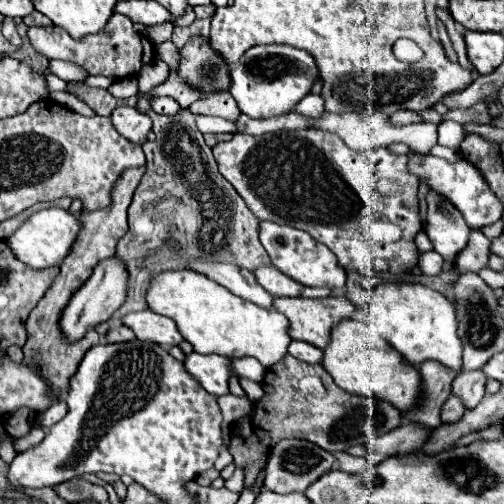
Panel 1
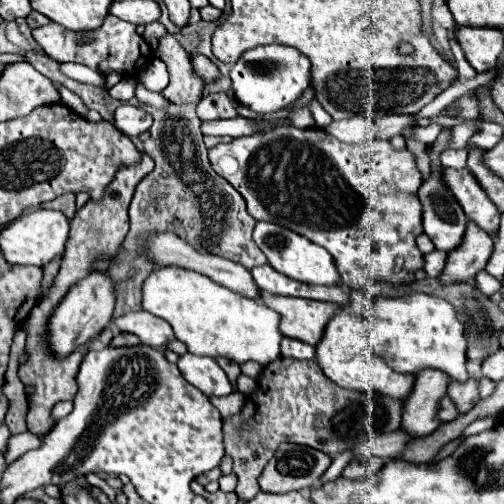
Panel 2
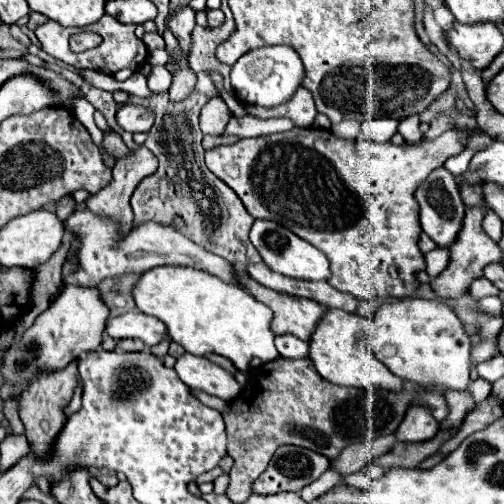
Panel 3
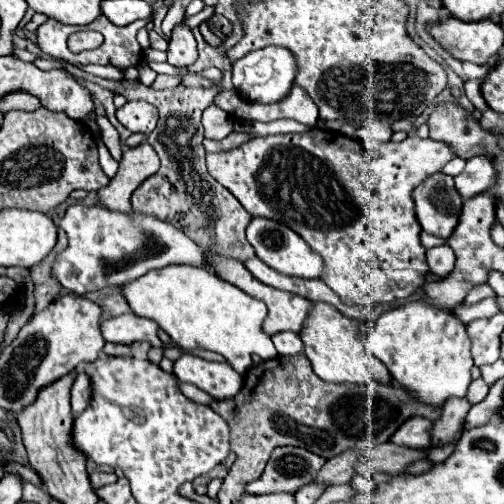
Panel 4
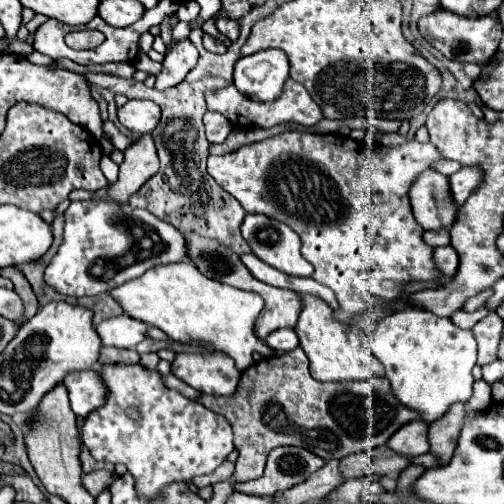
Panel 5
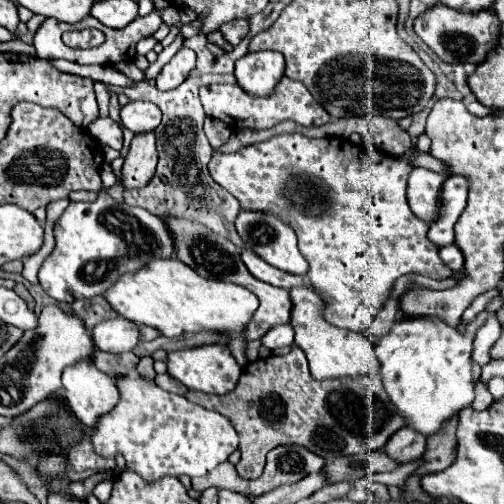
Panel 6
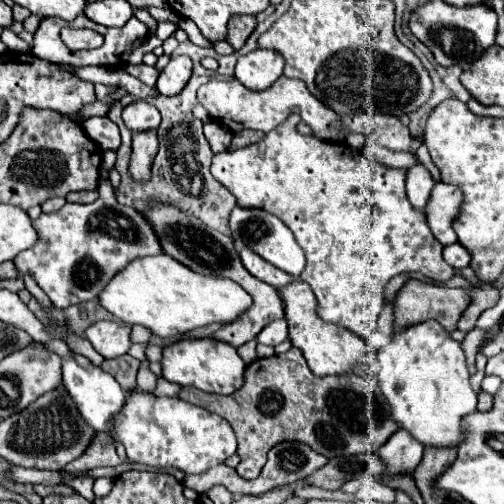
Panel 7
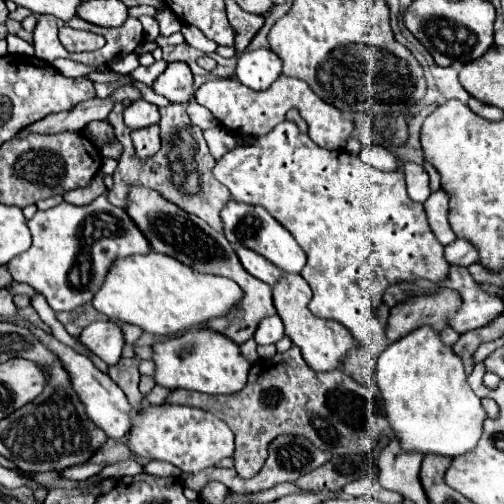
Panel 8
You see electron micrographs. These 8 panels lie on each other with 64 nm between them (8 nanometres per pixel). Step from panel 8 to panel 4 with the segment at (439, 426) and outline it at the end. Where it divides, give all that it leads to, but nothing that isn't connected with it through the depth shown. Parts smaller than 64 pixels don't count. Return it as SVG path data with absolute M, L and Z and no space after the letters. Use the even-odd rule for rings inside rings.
M406 302L404 306L384 312L373 327L362 322L362 342L392 374L392 380L408 388L416 398L426 404L444 404L450 396L466 396L470 368L470 338L466 326L442 308L426 302Z

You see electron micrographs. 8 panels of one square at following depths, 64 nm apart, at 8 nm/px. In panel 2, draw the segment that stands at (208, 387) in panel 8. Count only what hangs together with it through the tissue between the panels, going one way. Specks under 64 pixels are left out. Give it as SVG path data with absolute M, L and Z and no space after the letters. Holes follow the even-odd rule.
M188 352L180 356L178 368L192 386L200 388L208 396L228 396L232 392L228 376L214 358L200 358Z

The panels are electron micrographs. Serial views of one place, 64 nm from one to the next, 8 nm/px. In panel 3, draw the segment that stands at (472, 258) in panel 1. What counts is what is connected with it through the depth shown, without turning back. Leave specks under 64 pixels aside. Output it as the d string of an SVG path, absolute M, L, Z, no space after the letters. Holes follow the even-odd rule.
M472 208L472 210L466 210L466 218L464 218L464 226L456 238L456 242L450 246L450 262L448 262L448 268L436 276L430 284L434 288L434 292L448 300L448 298L460 298L468 286L472 284L474 278L482 276L482 270L486 264L492 264L492 262L500 262L502 260L502 252L498 248L498 244L488 244L488 234L482 230L480 222L482 222L482 208Z

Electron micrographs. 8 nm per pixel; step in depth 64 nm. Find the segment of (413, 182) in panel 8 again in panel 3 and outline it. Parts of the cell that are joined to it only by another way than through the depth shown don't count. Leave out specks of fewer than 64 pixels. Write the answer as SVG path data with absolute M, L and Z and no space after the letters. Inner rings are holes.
M444 166L432 170L430 176L418 186L416 200L420 204L420 224L422 224L422 230L440 248L448 248L456 240L456 236L458 236L458 232L462 228L462 220L466 216L466 212L462 208L462 198L458 194L458 186L456 186L454 176Z

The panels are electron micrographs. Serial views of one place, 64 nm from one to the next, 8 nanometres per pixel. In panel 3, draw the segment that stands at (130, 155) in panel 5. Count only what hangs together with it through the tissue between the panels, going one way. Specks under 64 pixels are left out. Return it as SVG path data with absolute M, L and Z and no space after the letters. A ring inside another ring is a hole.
M142 146L142 148L136 150L136 152L132 152L132 154L126 156L126 158L120 158L120 160L114 164L114 170L112 170L112 172L114 172L112 182L110 182L106 188L102 188L98 194L90 196L90 198L86 200L86 208L88 208L90 212L96 212L98 216L108 216L110 220L120 220L120 232L128 232L128 228L132 228L130 196L132 196L132 192L136 190L136 186L140 184L140 180L146 178L148 174L154 174L156 168L158 168L158 160L156 160L156 156L154 156L146 146Z

